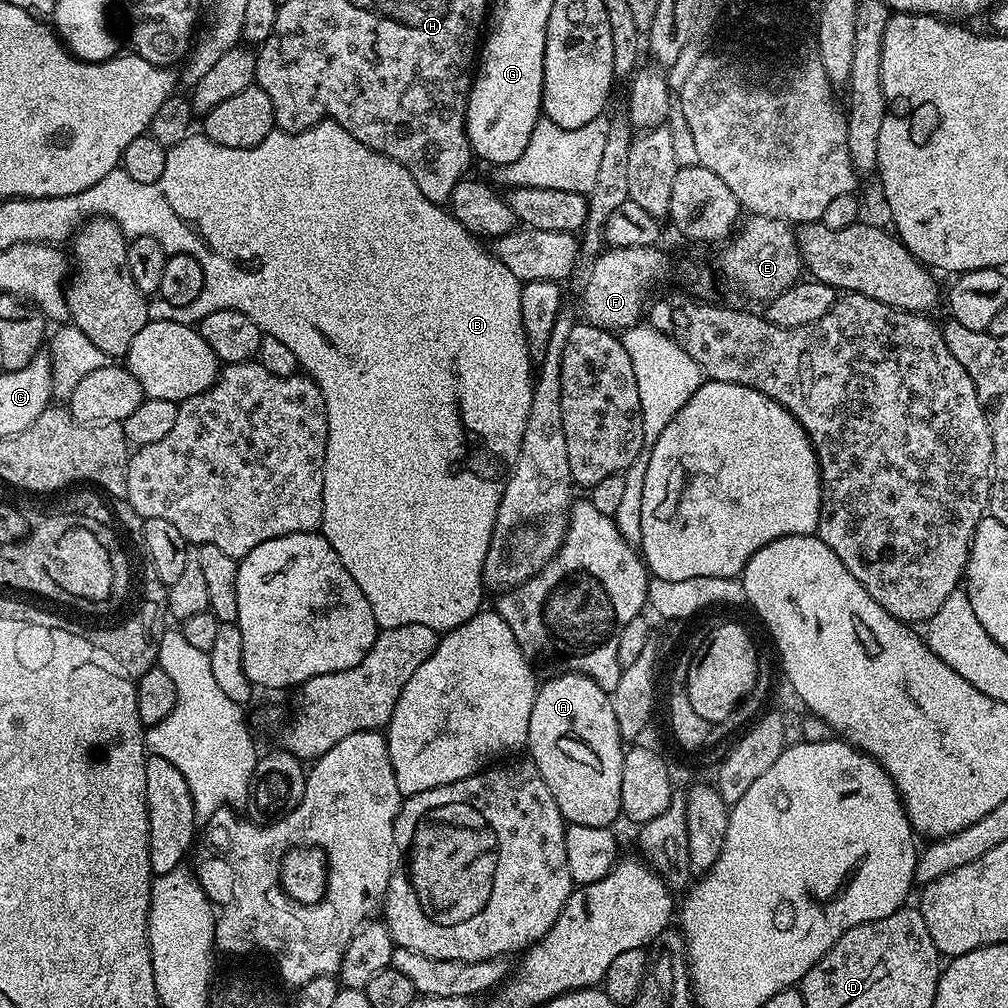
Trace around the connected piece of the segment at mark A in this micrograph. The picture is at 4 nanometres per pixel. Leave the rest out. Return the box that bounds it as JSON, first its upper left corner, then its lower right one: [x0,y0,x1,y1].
[527,672,626,828]

